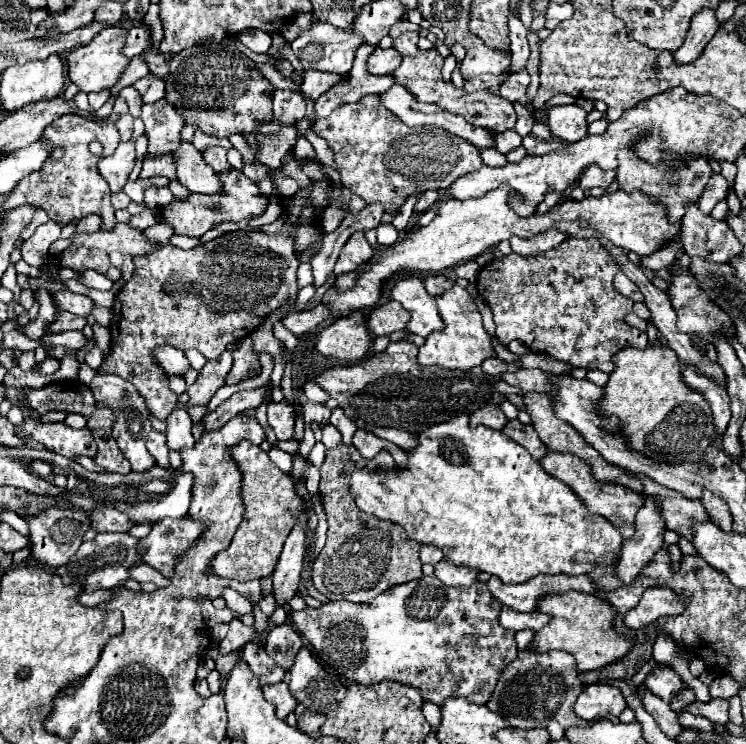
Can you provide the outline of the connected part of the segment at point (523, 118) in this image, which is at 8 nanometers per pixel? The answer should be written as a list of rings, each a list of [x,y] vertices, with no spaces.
[[[518,102],[514,104],[514,110],[516,110],[516,116],[518,116],[514,130],[518,130],[522,136],[528,136],[528,134],[530,134],[530,130],[532,130],[532,126],[534,126],[530,112],[528,112],[522,104],[518,104]]]

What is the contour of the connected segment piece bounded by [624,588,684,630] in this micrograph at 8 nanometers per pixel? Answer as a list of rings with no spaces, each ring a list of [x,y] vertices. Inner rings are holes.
[[[648,588],[642,594],[640,604],[624,616],[624,624],[632,630],[638,630],[656,622],[660,616],[676,616],[680,612],[684,612],[684,604],[670,588]]]

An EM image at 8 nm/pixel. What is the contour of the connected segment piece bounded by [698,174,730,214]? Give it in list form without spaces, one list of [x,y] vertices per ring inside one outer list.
[[[712,174],[710,180],[708,180],[708,184],[706,184],[706,188],[704,188],[704,192],[702,192],[702,196],[700,196],[700,200],[698,200],[698,208],[700,208],[704,214],[710,214],[712,208],[714,208],[720,200],[726,198],[728,188],[730,188],[730,184],[724,180],[722,174]]]

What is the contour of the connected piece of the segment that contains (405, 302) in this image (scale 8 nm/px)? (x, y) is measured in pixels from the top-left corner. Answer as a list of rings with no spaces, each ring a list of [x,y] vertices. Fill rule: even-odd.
[[[408,276],[400,280],[392,288],[392,300],[400,302],[406,310],[410,310],[412,318],[406,330],[410,330],[412,334],[426,338],[432,332],[440,332],[444,328],[444,320],[436,308],[436,300],[428,296],[420,278]]]

